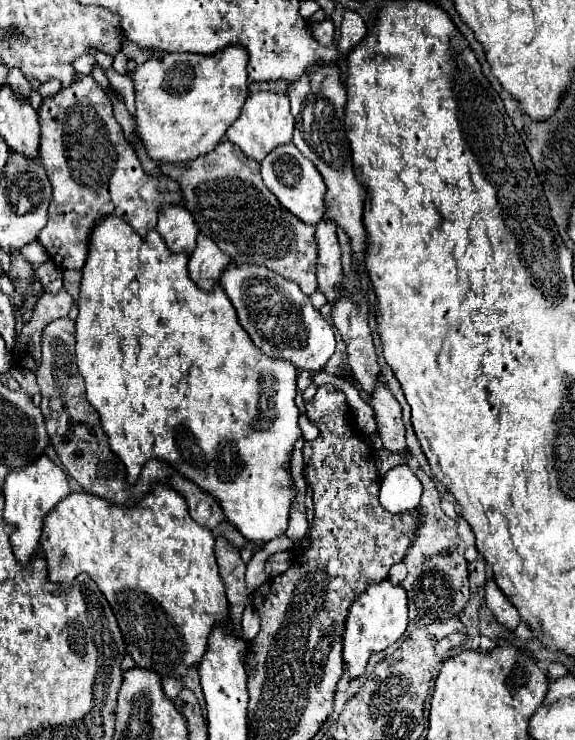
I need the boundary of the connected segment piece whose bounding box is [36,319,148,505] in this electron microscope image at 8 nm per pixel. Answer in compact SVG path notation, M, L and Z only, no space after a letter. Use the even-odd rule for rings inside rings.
M56 319L48 323L42 331L42 363L36 369L40 393L42 393L42 415L46 421L46 431L50 435L50 443L54 445L66 473L78 481L78 485L102 499L112 503L128 503L140 499L148 485L136 483L130 485L126 481L124 463L110 451L106 433L102 431L98 413L90 403L86 403L84 379L78 373L76 355L74 355L74 321L72 319Z

